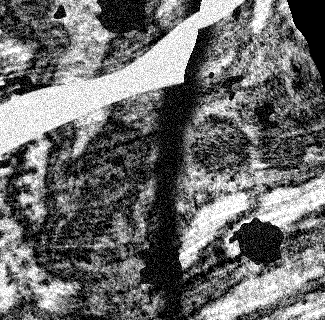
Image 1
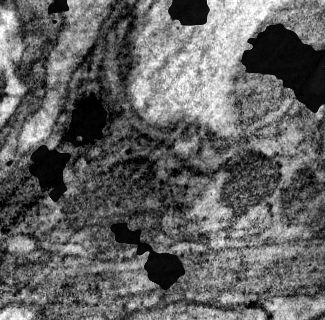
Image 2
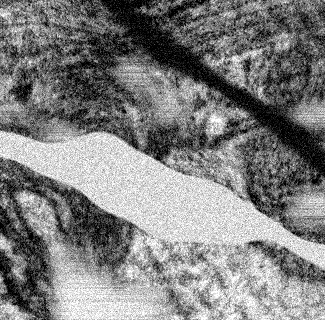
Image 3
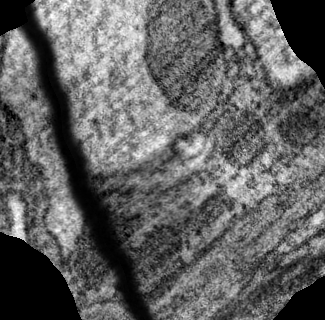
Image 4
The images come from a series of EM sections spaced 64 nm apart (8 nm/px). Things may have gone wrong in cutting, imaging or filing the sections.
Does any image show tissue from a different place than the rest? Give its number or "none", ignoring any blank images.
none

